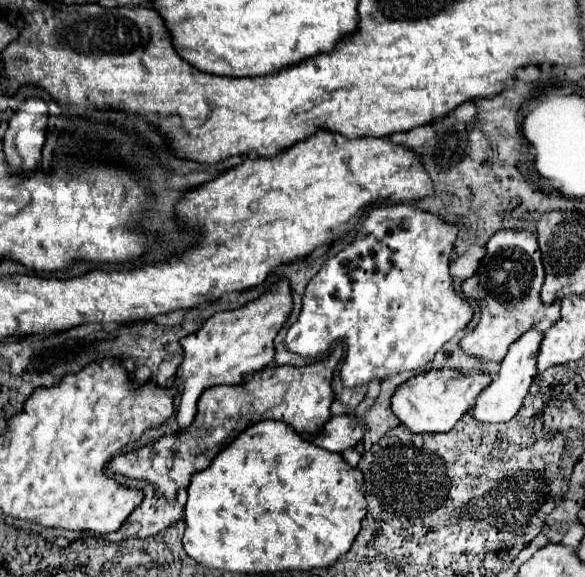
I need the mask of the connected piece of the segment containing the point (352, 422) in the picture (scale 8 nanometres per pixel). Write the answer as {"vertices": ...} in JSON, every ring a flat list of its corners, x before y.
{"vertices":[[334,415,324,429,314,437,314,443,322,449,342,453,348,447,354,447,366,431,366,423,360,417,352,415]]}

